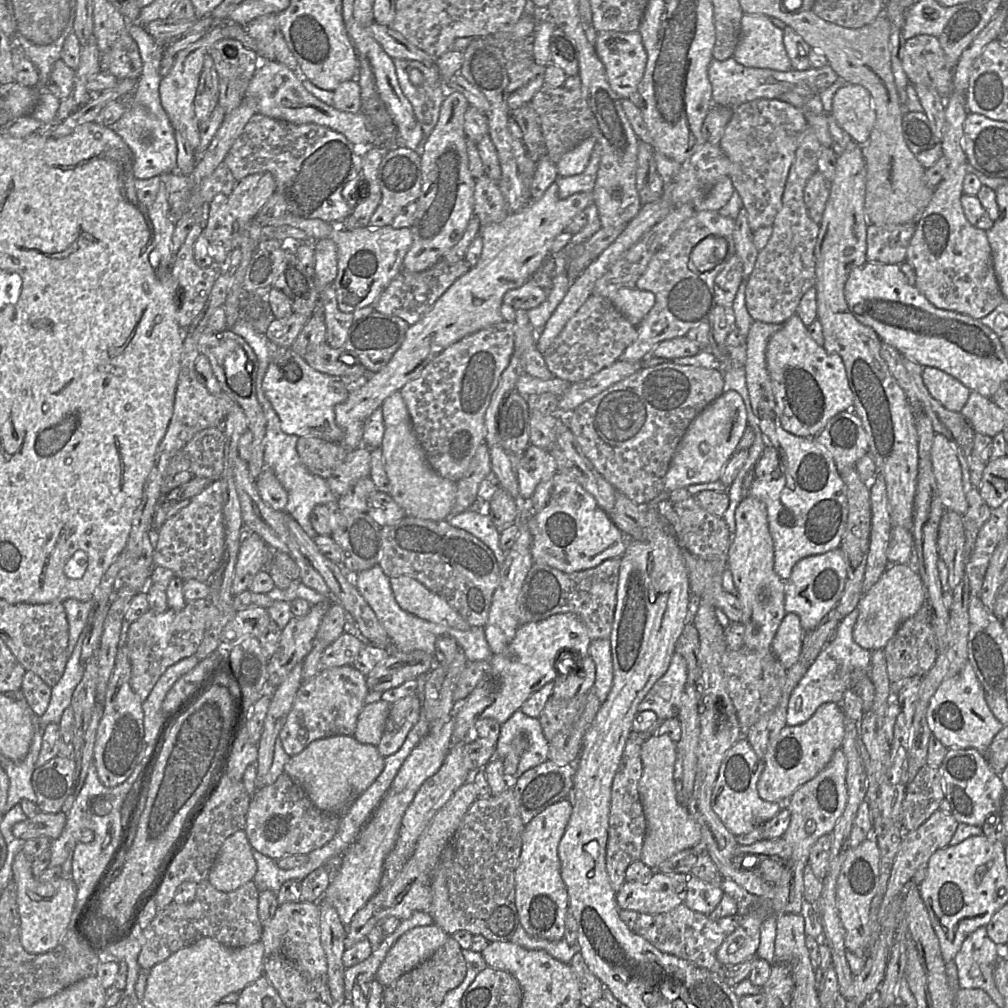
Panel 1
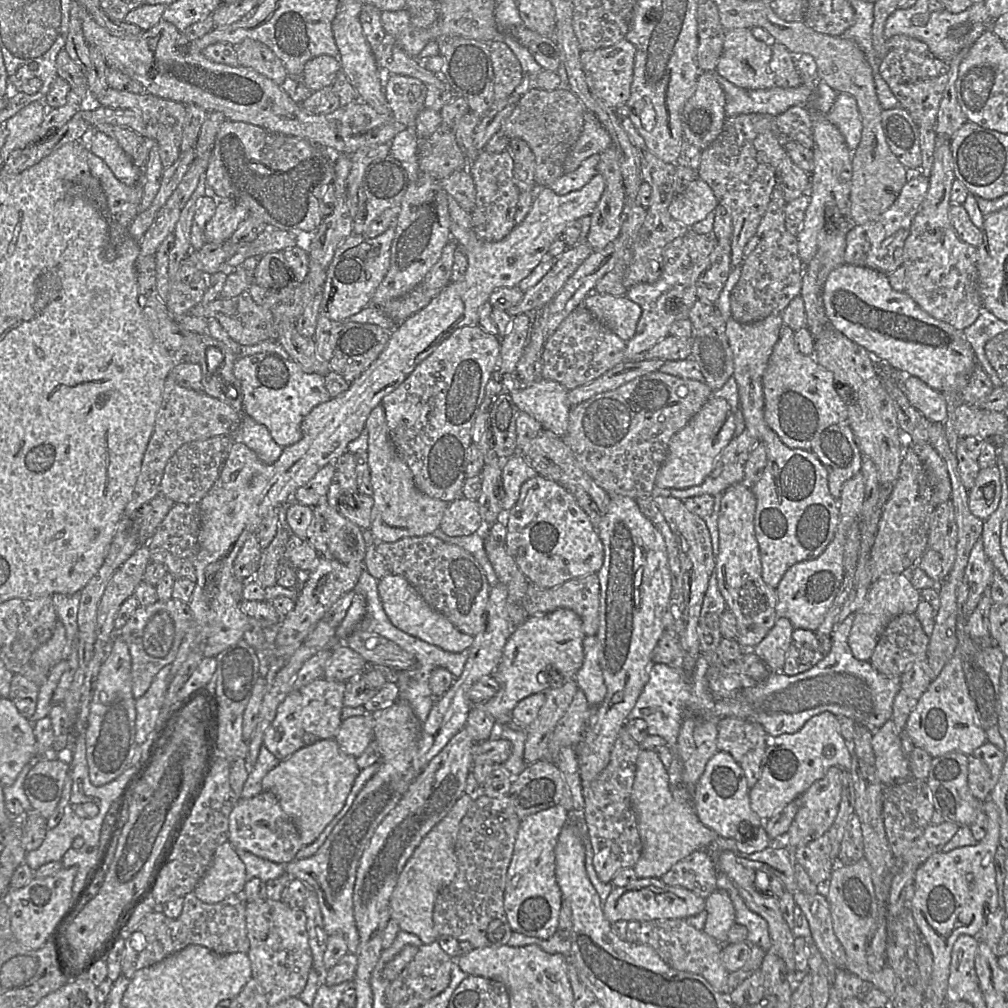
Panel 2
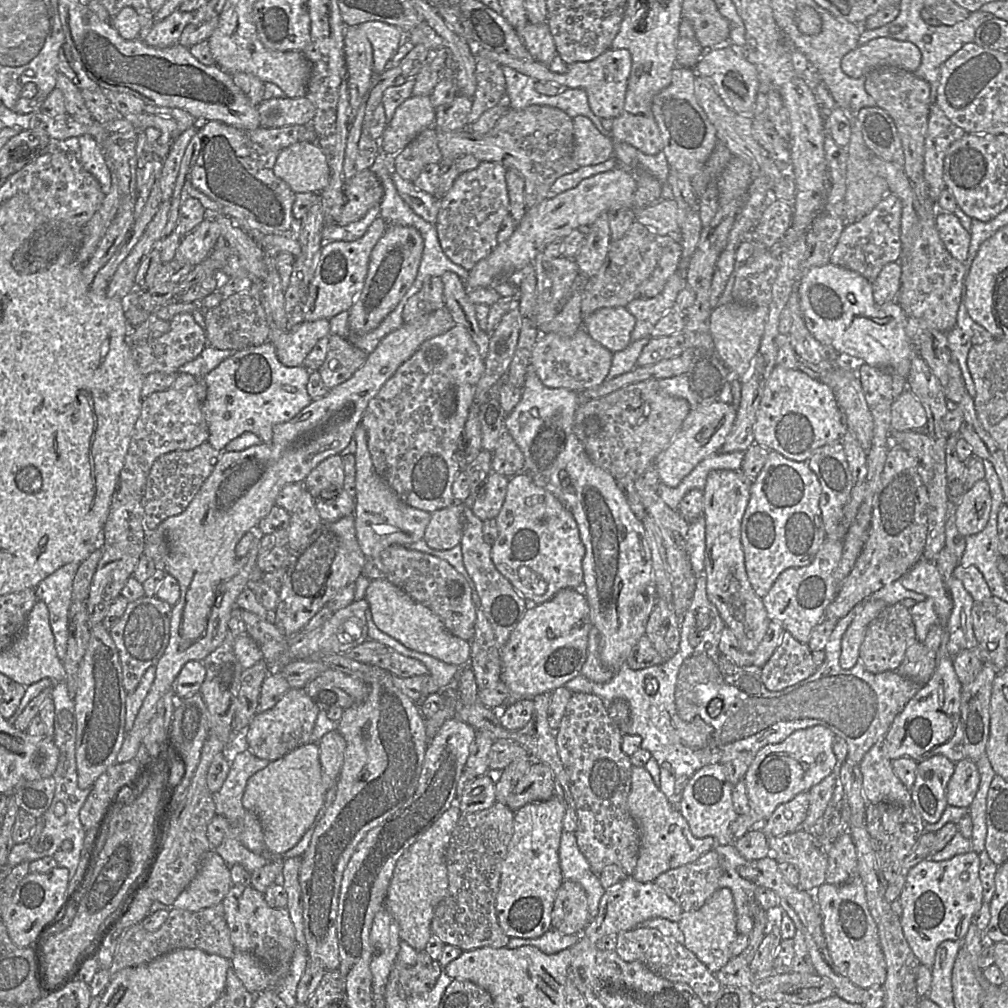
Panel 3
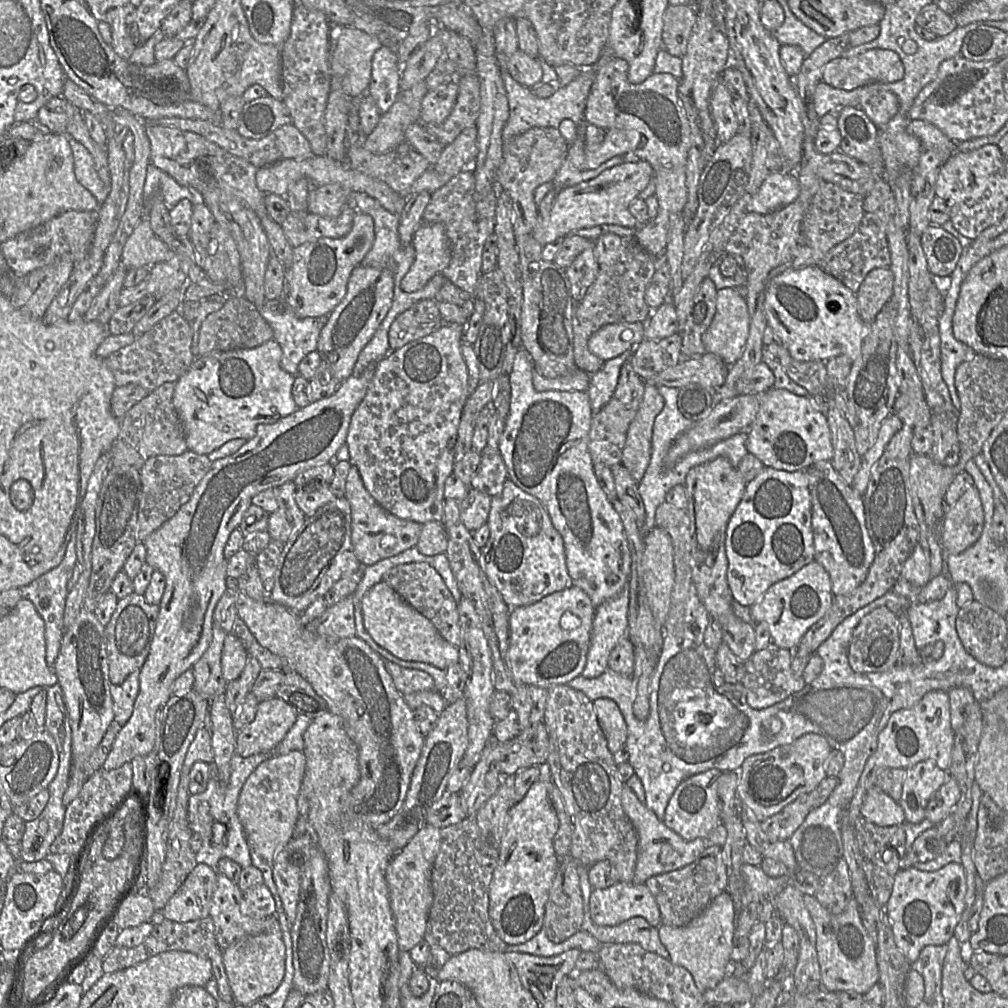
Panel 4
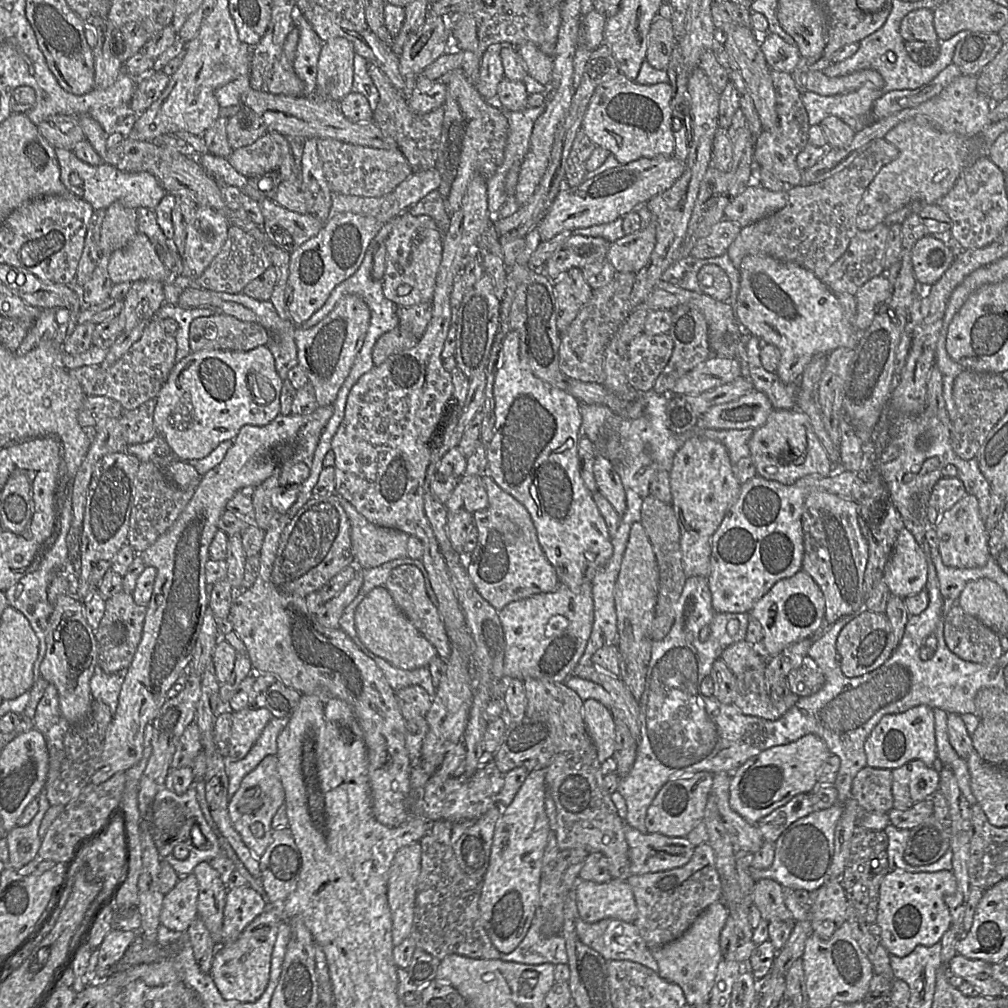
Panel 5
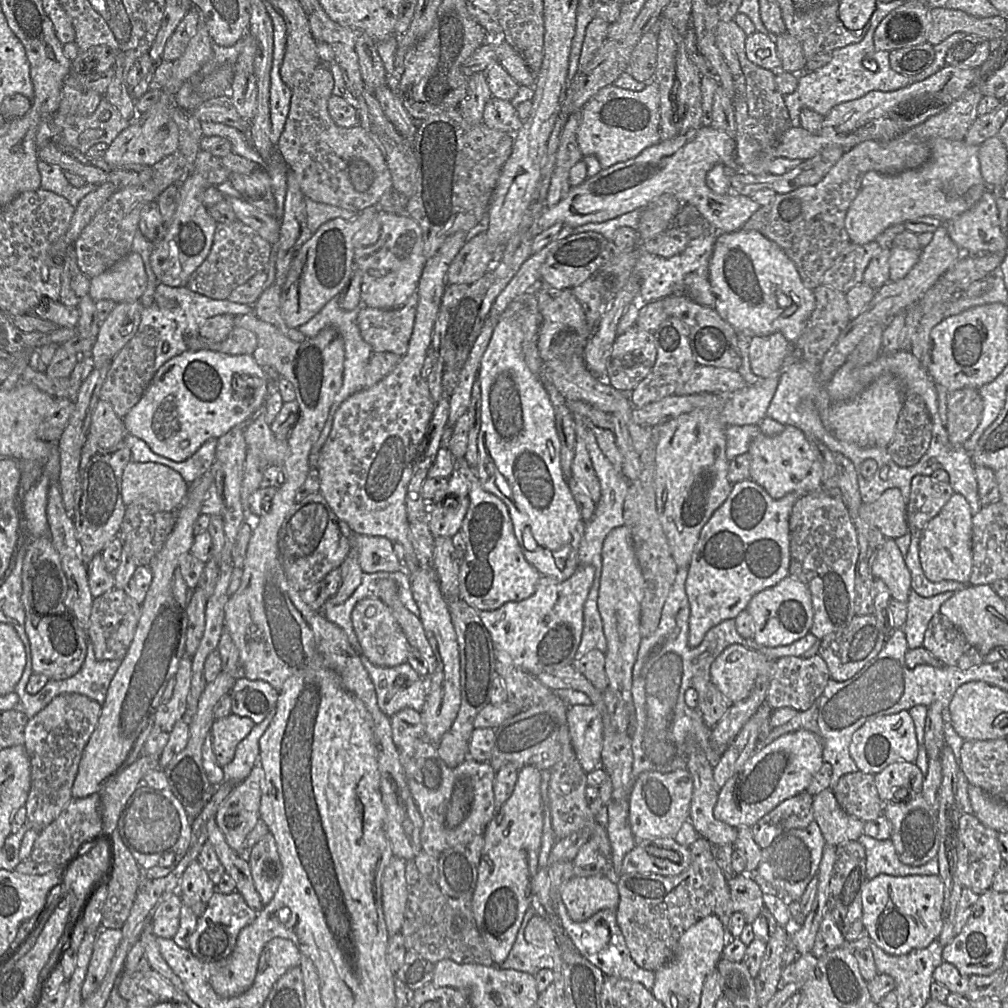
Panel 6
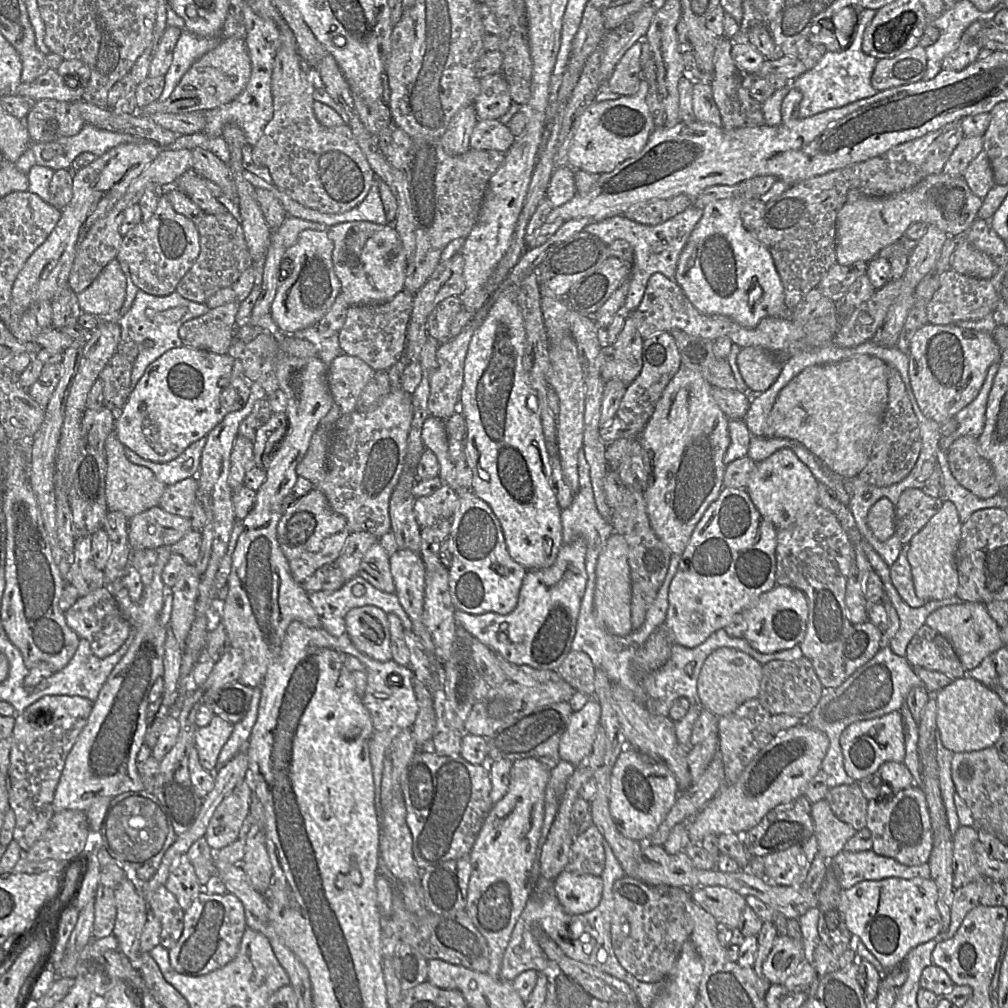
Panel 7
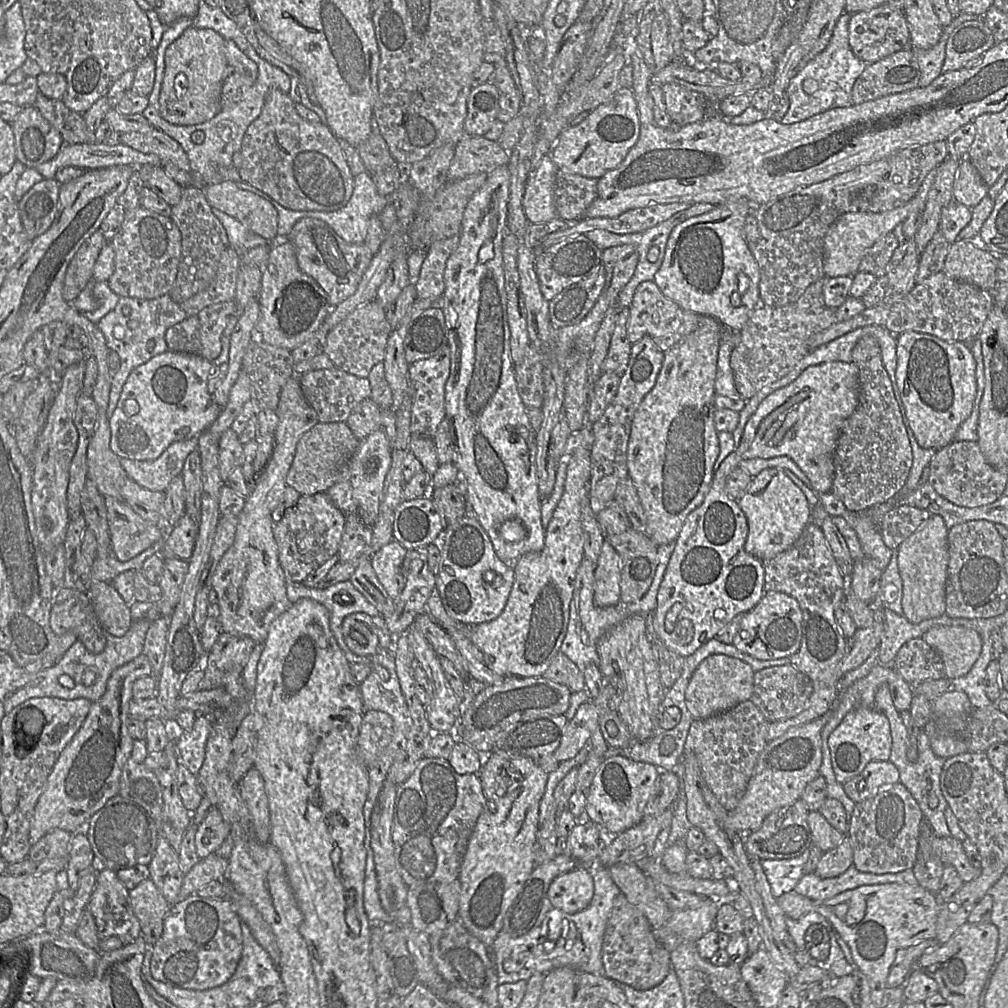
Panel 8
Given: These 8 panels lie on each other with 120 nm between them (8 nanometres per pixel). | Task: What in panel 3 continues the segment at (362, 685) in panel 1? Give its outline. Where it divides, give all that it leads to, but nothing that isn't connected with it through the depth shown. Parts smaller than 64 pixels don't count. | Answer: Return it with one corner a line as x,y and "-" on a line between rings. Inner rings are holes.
304,688
290,689
272,708
255,715
246,729
247,749
256,757
271,762
302,745
310,744
319,713
320,709

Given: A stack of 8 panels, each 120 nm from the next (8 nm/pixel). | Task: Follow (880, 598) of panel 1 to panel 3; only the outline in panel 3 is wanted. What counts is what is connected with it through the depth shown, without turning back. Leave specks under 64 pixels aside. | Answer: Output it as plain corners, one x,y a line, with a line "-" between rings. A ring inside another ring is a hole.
871,598
863,602
862,611
854,618
842,638
840,665
844,669
850,669
857,664
868,625
888,605
883,600

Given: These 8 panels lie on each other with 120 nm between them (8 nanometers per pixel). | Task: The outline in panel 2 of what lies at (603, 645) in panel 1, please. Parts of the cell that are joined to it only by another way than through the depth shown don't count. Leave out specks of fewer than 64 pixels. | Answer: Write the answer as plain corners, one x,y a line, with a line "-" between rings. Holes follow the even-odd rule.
597,635
585,637
583,663
574,679
592,707
597,707
603,702
607,686
601,668
600,641

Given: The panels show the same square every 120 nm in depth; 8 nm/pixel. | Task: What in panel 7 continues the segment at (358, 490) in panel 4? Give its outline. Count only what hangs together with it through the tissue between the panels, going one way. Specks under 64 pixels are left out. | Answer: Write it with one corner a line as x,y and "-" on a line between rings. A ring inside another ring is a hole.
378,541
372,544
364,554
358,576
369,581
380,591
395,592
394,580
390,570
390,556

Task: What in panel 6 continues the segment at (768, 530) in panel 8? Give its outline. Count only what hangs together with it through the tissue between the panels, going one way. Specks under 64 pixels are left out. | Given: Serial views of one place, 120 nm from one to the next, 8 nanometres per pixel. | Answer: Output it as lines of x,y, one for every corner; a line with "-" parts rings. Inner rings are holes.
785,426
784,430
775,436
759,432
752,440
748,454
750,479
764,488
773,499
780,499
789,493
807,495
823,488
822,465
810,441
797,427

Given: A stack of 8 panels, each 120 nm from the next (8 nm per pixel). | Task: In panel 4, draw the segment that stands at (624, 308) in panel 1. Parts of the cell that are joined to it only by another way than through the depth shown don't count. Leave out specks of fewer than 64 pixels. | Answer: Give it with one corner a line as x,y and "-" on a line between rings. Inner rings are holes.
622,322
602,326
589,341
590,351
603,361
634,349
644,338
646,322

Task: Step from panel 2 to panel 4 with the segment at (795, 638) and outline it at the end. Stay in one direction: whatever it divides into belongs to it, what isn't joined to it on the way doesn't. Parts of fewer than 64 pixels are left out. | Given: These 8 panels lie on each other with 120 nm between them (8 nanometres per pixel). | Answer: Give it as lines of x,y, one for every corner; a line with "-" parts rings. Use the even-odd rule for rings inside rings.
770,644
767,648
756,651
745,662
745,675
742,684
746,689
748,705
756,710
773,706
790,695
799,692
806,685
801,675
796,675
791,669
793,650
779,648

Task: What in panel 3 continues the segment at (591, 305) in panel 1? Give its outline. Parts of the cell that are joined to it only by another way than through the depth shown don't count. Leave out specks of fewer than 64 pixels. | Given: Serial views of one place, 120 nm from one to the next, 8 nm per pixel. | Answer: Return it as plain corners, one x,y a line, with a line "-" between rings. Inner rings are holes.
582,327
573,336
541,334
533,347
530,367
546,387
581,392
601,384
606,379
613,354

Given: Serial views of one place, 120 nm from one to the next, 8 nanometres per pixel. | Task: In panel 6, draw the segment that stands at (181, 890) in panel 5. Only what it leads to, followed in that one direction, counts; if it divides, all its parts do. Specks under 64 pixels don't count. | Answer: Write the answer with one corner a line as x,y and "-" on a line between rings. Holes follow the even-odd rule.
171,892
164,896
150,922
156,937
172,938
177,933
182,904
178,892

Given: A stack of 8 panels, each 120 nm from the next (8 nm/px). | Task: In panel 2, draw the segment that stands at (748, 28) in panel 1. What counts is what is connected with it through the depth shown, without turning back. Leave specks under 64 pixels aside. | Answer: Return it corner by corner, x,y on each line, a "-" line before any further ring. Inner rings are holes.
748,28
727,31
723,51
715,71
723,78
741,88
756,90
774,87
775,74
770,67
773,54
772,45
773,43
770,41
756,39
751,29

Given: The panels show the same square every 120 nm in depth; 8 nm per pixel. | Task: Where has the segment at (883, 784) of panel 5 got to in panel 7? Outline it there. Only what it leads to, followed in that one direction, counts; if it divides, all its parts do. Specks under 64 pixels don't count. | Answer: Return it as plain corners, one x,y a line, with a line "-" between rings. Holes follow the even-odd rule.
858,782
829,788
825,799
835,816
857,832
866,826
869,801
863,795

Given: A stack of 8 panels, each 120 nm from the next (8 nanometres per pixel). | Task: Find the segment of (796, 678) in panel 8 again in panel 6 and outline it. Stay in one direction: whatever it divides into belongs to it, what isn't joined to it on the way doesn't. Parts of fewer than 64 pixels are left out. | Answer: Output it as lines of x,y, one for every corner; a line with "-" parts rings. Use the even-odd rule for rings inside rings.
787,656
775,660
775,672
770,682
765,701
773,709
790,707
797,712
809,709
822,694
830,679
827,664
821,656
810,658

